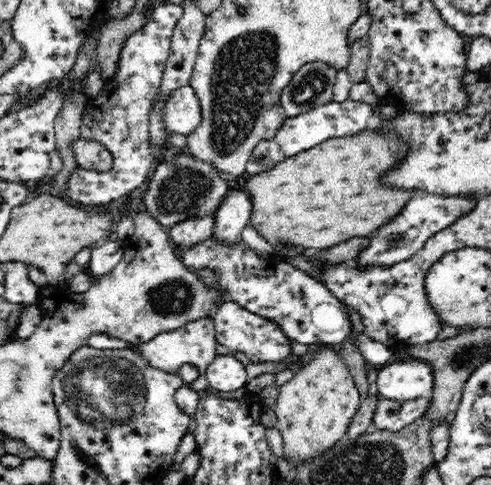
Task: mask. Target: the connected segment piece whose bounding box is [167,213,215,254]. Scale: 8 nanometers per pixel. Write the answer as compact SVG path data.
M210 213L209 215L183 220L167 228L170 244L174 246L174 252L177 254L184 247L196 246L212 237L214 218L215 215Z

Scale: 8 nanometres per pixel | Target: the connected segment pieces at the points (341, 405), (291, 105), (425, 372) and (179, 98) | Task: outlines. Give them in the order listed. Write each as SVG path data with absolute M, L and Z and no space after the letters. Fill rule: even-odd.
M327 348L316 350L314 355L306 359L306 365L296 373L291 380L279 388L278 400L274 412L277 418L275 427L283 438L283 454L290 463L308 463L311 459L323 456L328 448L332 448L348 432L350 420L362 402L360 391L354 385L344 360L339 354Z
M322 61L303 64L282 89L280 103L284 114L298 116L332 101L337 71Z
M418 359L400 360L386 364L377 374L378 393L388 400L416 400L420 396L432 397L433 369Z
M190 85L174 91L164 110L164 123L169 133L188 136L202 123L202 107Z

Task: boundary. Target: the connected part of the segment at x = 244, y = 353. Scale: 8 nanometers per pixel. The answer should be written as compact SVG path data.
M226 300L218 306L212 316L217 343L229 348L230 352L242 357L245 362L260 364L263 362L282 363L292 356L291 339L286 336L276 321L264 318L258 313L242 308L236 301Z

